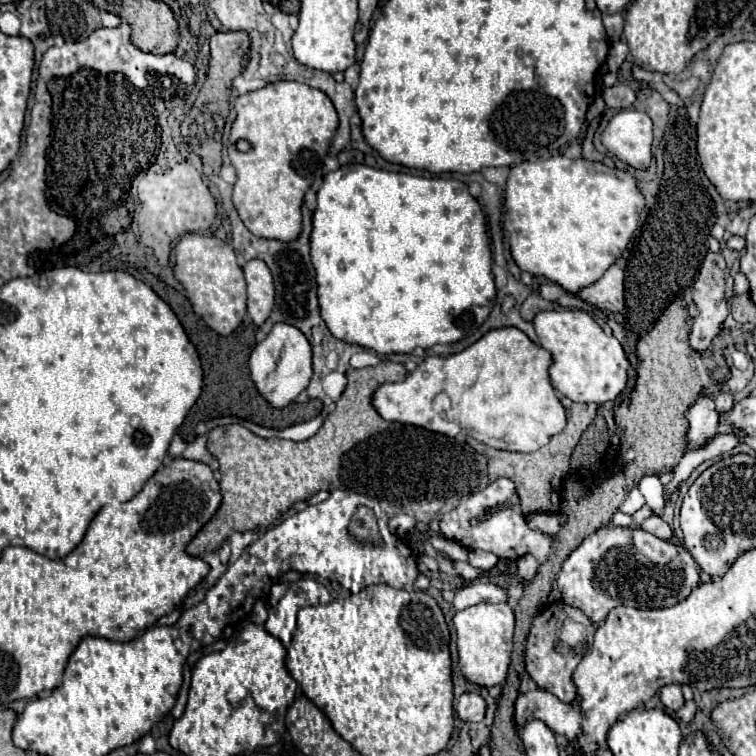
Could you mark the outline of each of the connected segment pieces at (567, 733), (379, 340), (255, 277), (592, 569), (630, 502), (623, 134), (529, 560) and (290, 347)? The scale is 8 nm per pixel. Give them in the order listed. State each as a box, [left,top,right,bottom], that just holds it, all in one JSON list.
[[514,689,580,741],[310,165,496,355],[244,259,274,327],[558,527,700,623],[620,489,644,515],[602,109,652,169],[518,555,538,581],[250,323,312,407]]

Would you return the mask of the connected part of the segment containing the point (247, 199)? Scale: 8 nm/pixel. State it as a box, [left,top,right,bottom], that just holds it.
[228,81,338,241]

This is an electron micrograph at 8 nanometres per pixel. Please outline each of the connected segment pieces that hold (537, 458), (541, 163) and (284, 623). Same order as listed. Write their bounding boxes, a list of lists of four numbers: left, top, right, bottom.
[[482,399,596,513],[504,155,646,293],[266,579,332,647]]

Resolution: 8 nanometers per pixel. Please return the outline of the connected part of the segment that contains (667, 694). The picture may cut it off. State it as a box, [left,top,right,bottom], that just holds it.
[660,683,684,711]

